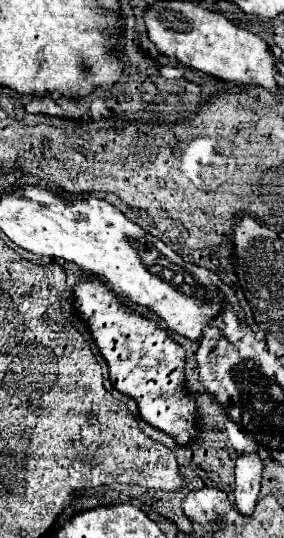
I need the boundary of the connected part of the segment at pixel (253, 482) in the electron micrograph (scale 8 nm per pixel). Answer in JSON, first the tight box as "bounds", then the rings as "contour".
{"bounds":[236,454,264,514],"contour":[[[240,454],[236,460],[236,508],[242,514],[252,514],[262,486],[264,462],[258,454]]]}

